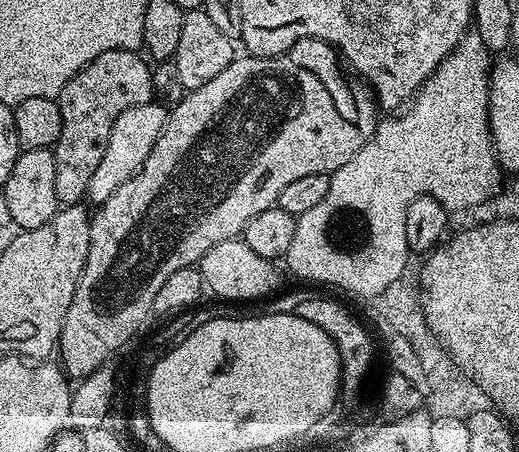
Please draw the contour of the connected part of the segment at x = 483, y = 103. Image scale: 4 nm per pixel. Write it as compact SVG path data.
M472 30L465 33L463 39L443 58L443 62L435 70L431 78L417 91L416 96L411 101L411 106L406 107L404 111L394 120L382 119L377 124L373 135L347 162L344 166L339 166L329 178L329 189L327 195L318 202L307 214L297 217L295 226L295 238L291 238L291 246L283 258L283 264L286 269L290 268L301 280L310 280L313 284L330 284L333 288L342 288L345 292L354 292L357 296L370 296L376 298L383 294L387 286L403 273L405 267L411 264L411 253L407 246L407 206L415 202L415 198L420 196L433 196L436 200L449 209L450 213L464 208L472 208L488 201L493 195L493 187L497 184L497 172L499 165L497 163L497 154L493 151L493 136L489 132L489 69L491 67L491 54L487 46L479 38L479 34Z

